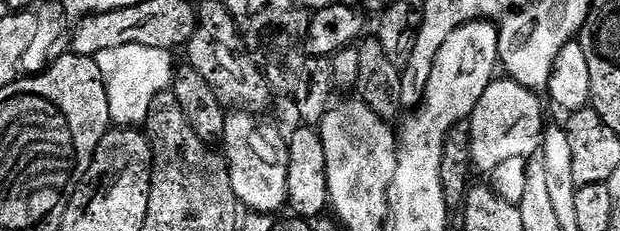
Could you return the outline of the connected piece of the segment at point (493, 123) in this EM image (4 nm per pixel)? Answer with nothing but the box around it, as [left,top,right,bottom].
[470,78,543,173]

